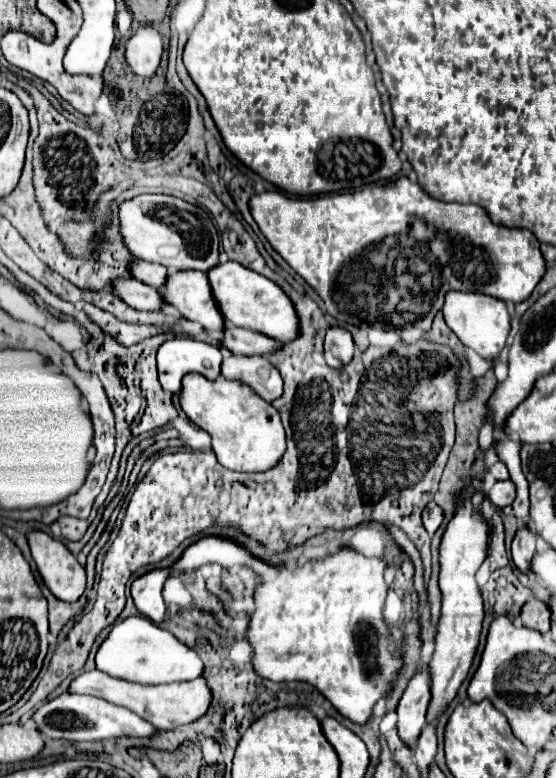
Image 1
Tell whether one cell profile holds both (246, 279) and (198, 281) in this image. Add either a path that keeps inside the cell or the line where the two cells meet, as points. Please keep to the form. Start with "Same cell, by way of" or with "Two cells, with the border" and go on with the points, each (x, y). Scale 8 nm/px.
Two cells, with the border (207, 273), (208, 280), (210, 281), (212, 294), (214, 295), (214, 298), (218, 301), (218, 306), (222, 311), (222, 316), (225, 320), (226, 325)

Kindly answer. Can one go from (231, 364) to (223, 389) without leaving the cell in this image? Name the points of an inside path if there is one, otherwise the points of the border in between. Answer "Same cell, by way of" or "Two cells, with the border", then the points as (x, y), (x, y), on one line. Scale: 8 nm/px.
Two cells, with the border (221, 375), (228, 380), (241, 381), (241, 383), (247, 384), (254, 391), (254, 394), (262, 397), (262, 400), (265, 400), (267, 403), (272, 403)

